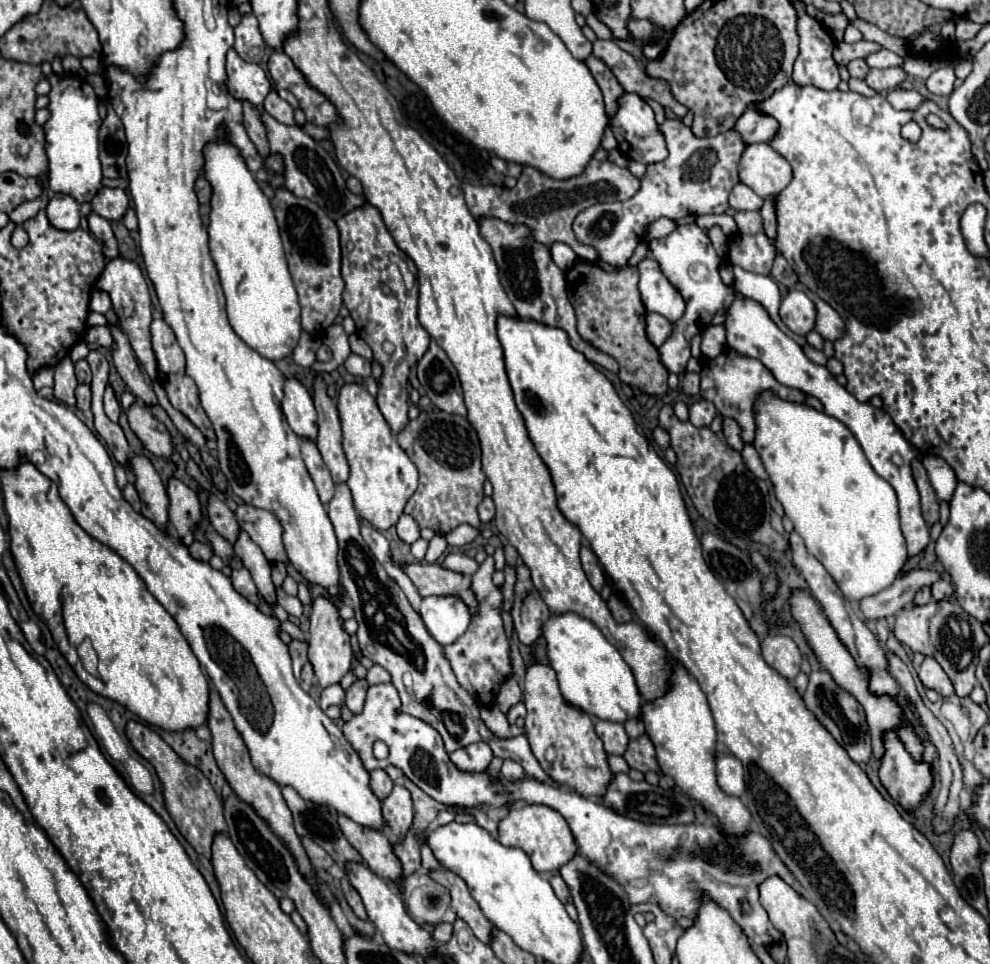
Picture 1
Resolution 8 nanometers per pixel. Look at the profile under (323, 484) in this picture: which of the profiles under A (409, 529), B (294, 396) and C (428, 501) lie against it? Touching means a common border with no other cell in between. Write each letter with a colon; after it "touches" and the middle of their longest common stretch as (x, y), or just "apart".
A: apart
B: touches (308, 439)
C: apart

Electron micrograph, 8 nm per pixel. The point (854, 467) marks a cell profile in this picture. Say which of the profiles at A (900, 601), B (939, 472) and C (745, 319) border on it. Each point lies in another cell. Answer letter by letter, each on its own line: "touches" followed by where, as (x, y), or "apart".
A: touches (880, 590)
B: apart
C: touches (875, 472)

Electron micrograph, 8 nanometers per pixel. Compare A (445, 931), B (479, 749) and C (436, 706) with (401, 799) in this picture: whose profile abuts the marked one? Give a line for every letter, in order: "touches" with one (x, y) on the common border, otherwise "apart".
A: apart
B: apart
C: apart

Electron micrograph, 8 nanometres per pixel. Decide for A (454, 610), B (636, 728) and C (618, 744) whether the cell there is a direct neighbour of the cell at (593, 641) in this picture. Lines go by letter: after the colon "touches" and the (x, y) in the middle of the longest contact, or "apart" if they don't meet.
A: apart
B: touches (631, 717)
C: touches (609, 720)

